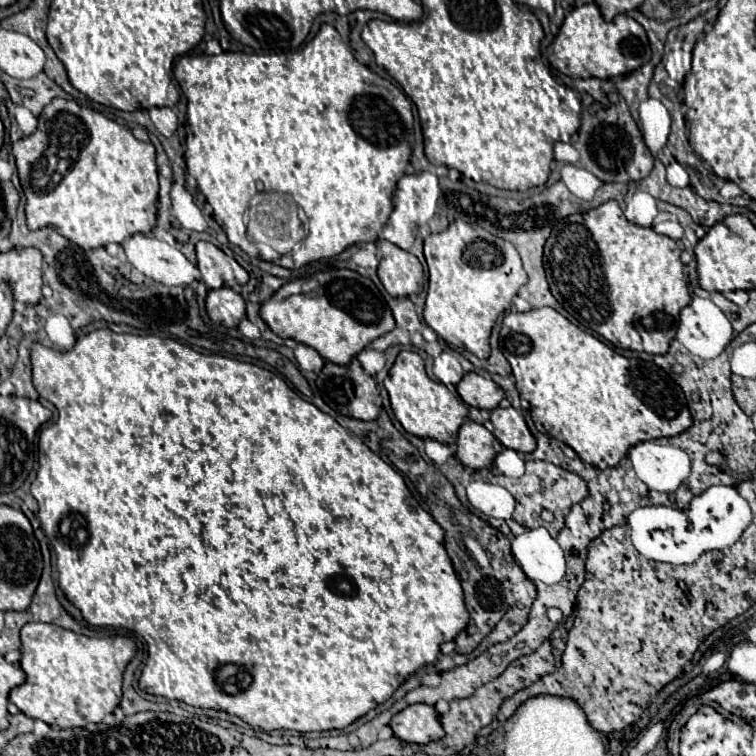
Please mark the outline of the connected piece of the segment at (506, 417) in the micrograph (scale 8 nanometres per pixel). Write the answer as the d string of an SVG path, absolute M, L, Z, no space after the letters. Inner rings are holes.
M495 407L491 411L491 423L493 423L493 435L513 451L531 453L535 451L535 439L521 415L521 411L513 407Z

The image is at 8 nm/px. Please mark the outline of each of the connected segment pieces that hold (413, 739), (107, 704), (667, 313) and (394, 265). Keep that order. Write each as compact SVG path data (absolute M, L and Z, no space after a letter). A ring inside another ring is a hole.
M425 703L409 705L401 713L393 715L389 727L403 743L429 743L439 741L445 735L439 715Z
M27 623L21 629L21 645L21 669L27 679L9 693L9 701L27 717L73 729L101 723L119 705L123 671L135 657L129 637L85 637L49 623Z
M607 201L587 213L561 219L545 243L545 269L553 297L585 329L607 339L617 349L663 355L675 339L677 315L689 305L691 293L685 281L681 247L671 237L639 227L625 219L617 201Z
M377 241L379 279L391 297L409 297L421 293L425 275L419 259L389 241Z

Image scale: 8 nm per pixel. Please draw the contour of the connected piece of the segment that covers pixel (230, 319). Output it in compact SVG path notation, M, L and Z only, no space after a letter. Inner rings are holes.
M219 287L207 293L205 299L207 315L213 323L221 323L225 327L237 327L245 317L245 301L231 287Z

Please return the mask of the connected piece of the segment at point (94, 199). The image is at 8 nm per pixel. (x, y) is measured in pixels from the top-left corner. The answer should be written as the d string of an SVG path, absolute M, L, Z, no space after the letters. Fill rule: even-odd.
M53 99L39 115L37 131L13 143L13 155L27 197L27 227L31 231L53 227L59 235L87 251L109 243L123 243L131 235L151 233L155 227L159 191L155 147L135 139L125 125L119 125L93 109L79 107L75 101Z

